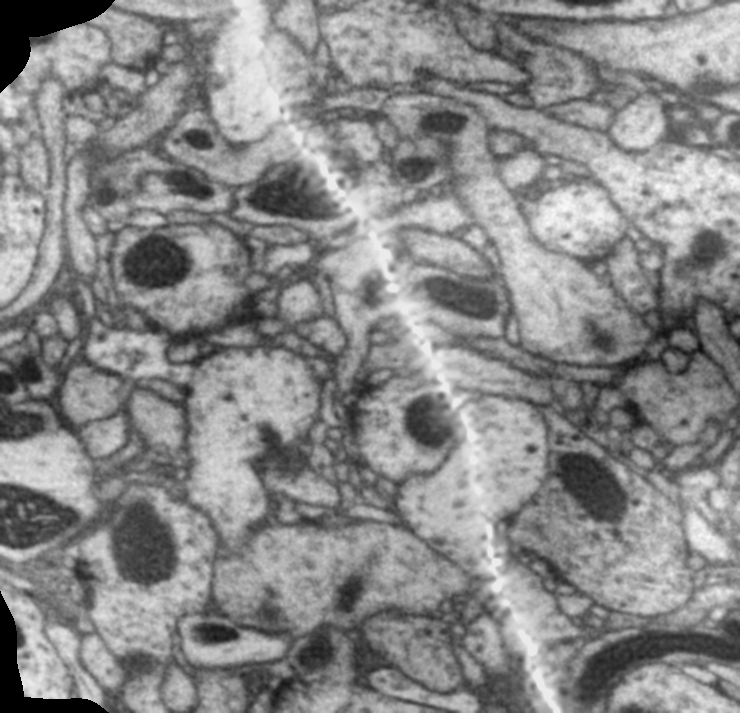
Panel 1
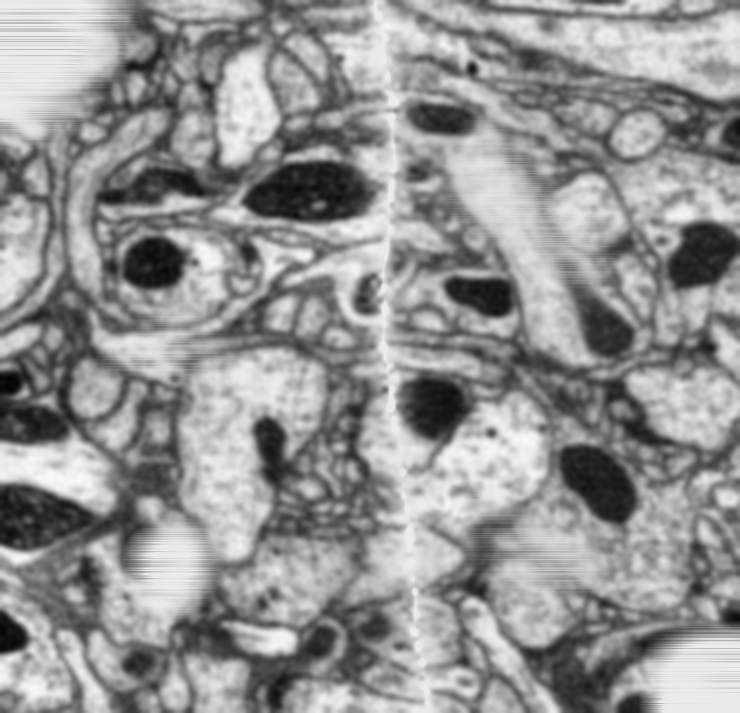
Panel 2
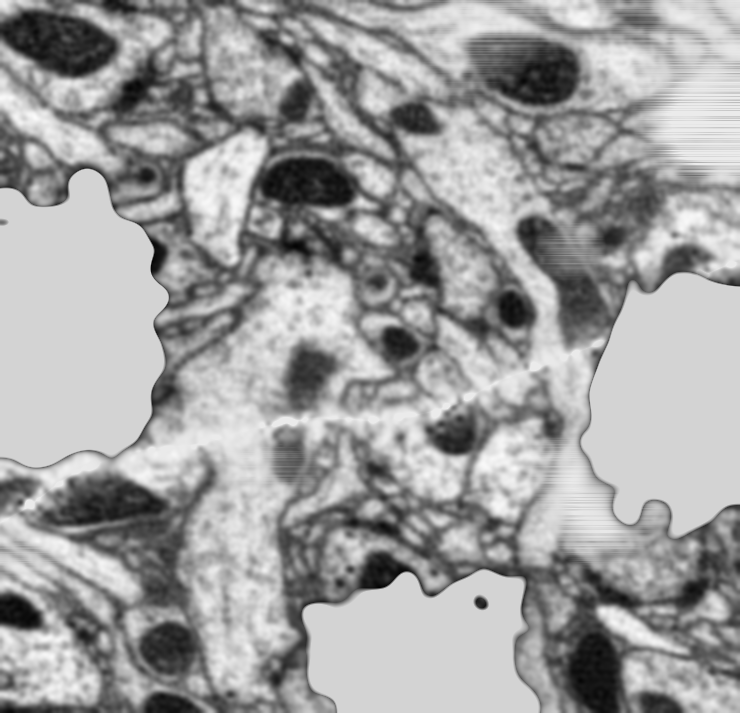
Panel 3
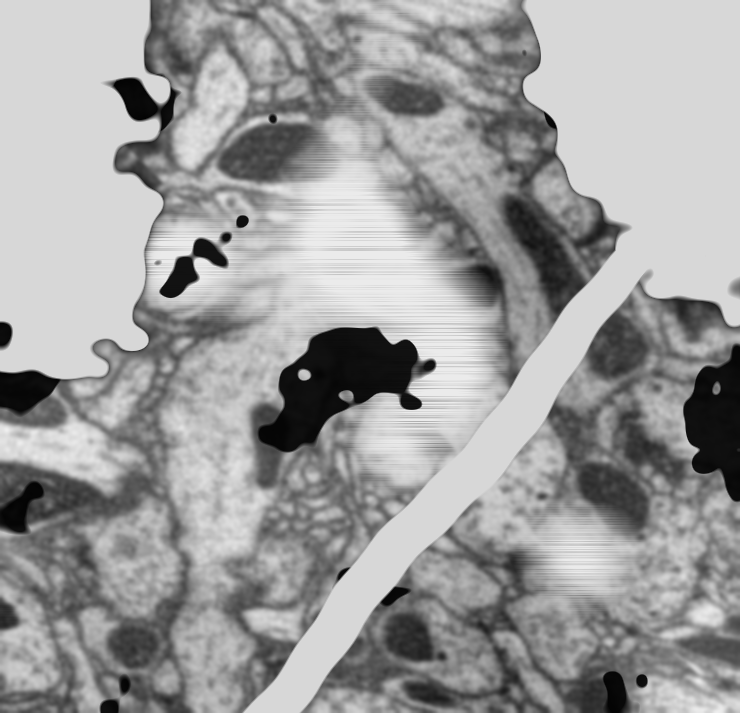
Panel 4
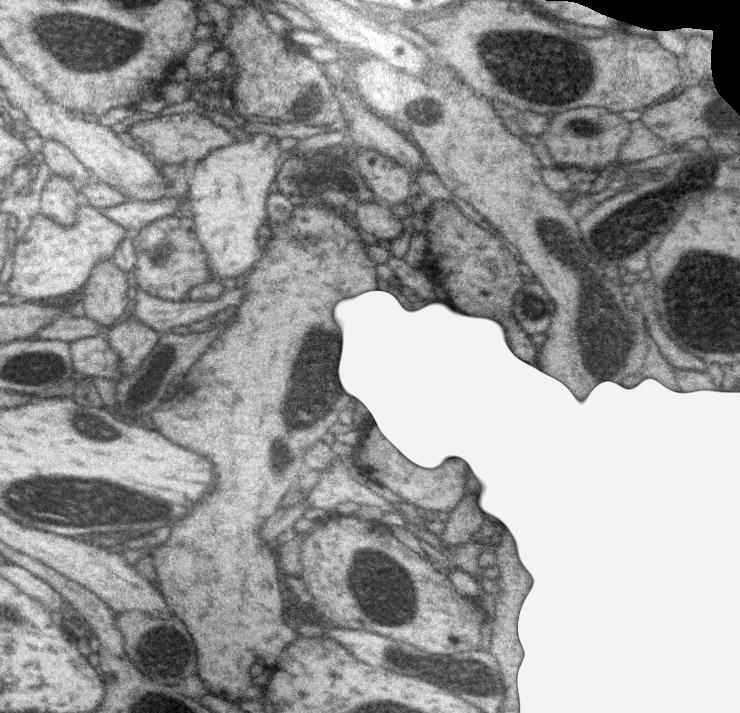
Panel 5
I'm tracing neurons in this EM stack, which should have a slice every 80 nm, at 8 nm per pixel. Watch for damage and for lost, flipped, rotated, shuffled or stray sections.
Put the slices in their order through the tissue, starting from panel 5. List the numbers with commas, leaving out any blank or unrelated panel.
5, 3, 4, 2, 1

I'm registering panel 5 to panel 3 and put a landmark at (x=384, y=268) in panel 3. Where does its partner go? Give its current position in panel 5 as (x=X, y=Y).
(x=395, y=264)

